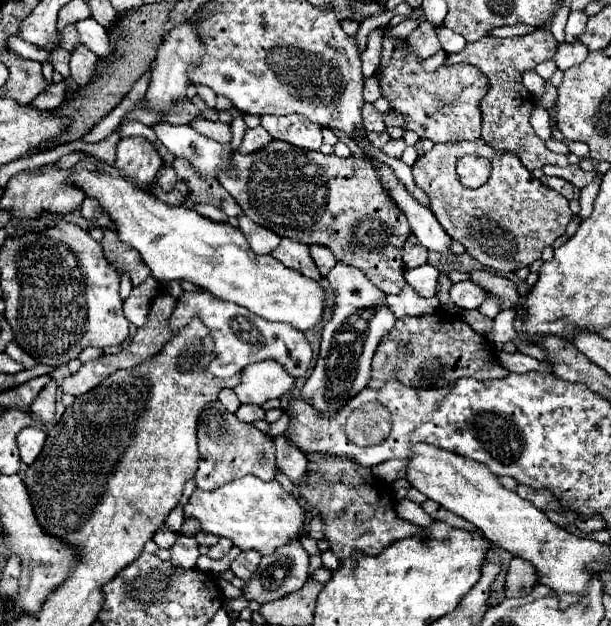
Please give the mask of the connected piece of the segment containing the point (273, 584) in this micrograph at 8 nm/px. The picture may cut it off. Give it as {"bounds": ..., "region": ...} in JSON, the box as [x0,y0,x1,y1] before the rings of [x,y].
{"bounds":[242,542,308,604],"region":[[[290,542],[276,550],[276,554],[264,556],[258,570],[242,588],[246,600],[260,604],[274,602],[286,594],[298,592],[308,580],[308,554],[300,542]]]}

